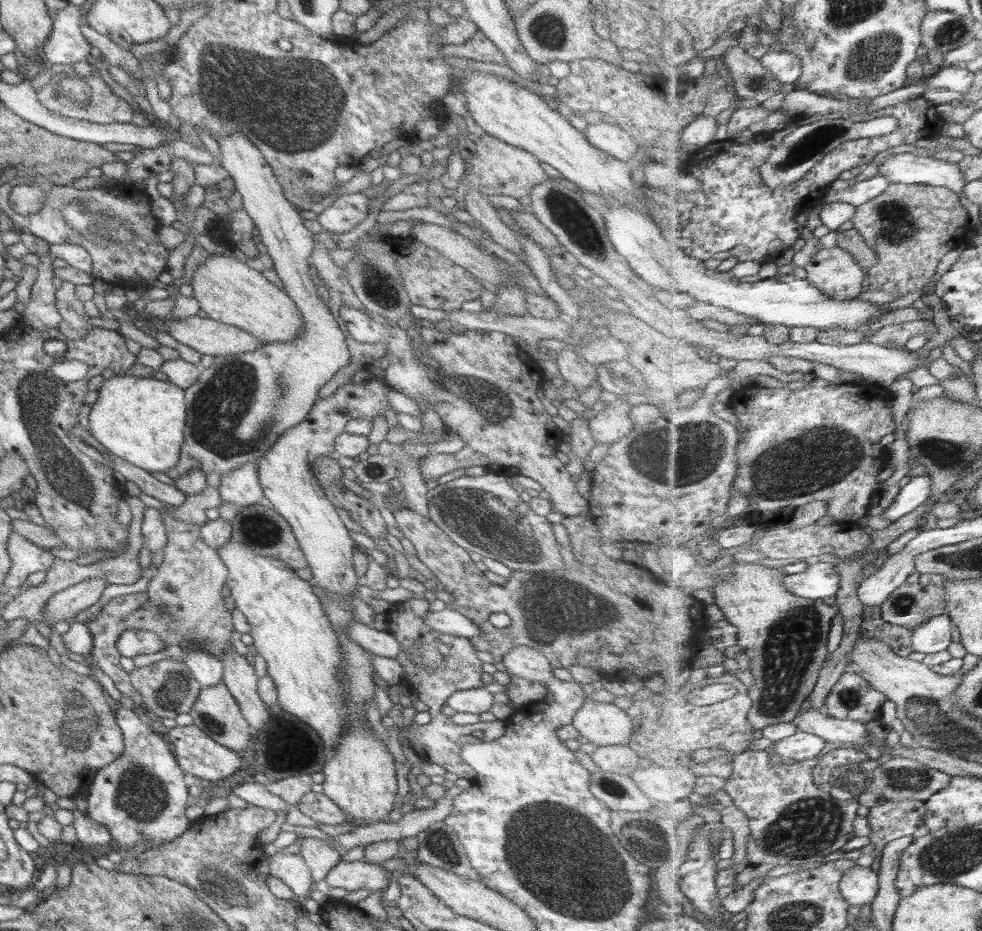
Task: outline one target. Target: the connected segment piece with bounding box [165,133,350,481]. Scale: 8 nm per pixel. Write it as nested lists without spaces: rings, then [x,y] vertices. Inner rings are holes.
[[[229,133],[220,136],[216,142],[221,157],[221,161],[216,163],[224,168],[228,177],[232,179],[234,190],[237,190],[241,197],[241,208],[259,232],[260,249],[271,258],[272,268],[283,286],[283,292],[287,293],[298,308],[303,321],[302,334],[289,342],[262,344],[255,350],[239,355],[216,356],[209,367],[200,368],[195,382],[183,390],[186,406],[183,445],[175,467],[165,472],[172,481],[187,474],[189,470],[201,470],[205,476],[211,473],[223,476],[245,462],[257,461],[257,458],[269,451],[269,447],[275,444],[275,440],[284,430],[304,420],[316,399],[317,391],[332,374],[348,364],[350,359],[344,341],[345,336],[341,333],[342,324],[331,316],[326,303],[318,298],[314,289],[316,279],[311,273],[308,256],[311,254],[315,239],[313,233],[303,225],[299,210],[285,198],[271,167],[245,135]]]

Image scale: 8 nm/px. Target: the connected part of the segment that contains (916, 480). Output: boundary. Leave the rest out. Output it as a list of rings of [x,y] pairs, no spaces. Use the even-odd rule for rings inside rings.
[[[917,476],[912,478],[901,490],[895,503],[887,509],[885,515],[882,516],[885,520],[897,522],[907,516],[909,512],[913,512],[915,508],[919,508],[929,496],[931,496],[931,488],[933,482],[929,476]]]

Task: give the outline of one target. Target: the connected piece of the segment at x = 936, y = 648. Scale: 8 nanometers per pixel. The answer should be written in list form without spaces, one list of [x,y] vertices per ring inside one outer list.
[[[945,613],[917,626],[912,636],[914,650],[925,655],[947,650],[953,642],[953,623],[952,617]]]

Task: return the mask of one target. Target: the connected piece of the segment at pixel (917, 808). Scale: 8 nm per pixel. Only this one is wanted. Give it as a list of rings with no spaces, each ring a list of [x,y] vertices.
[[[905,799],[902,801],[878,800],[866,816],[870,826],[870,842],[880,851],[901,836],[911,836],[925,824],[928,813],[926,801]]]

